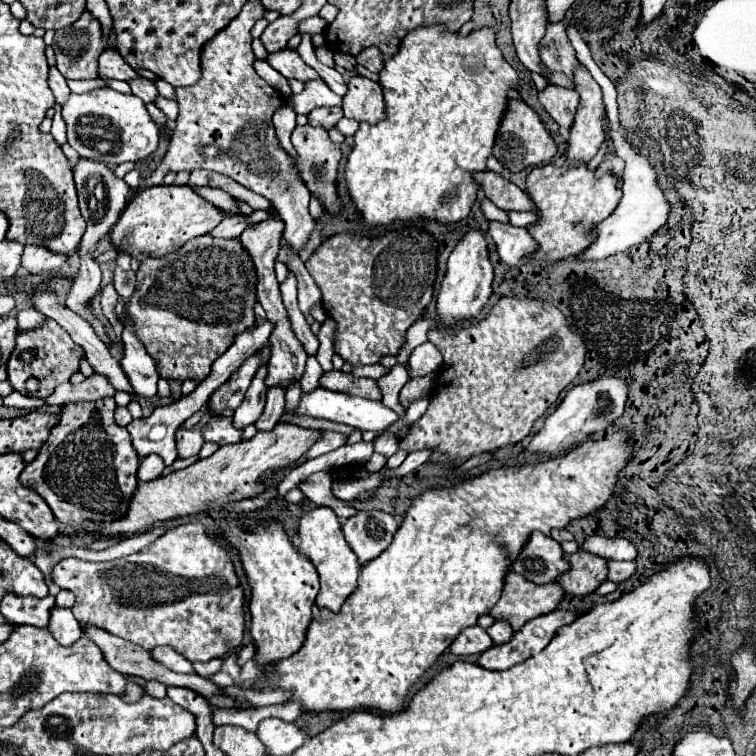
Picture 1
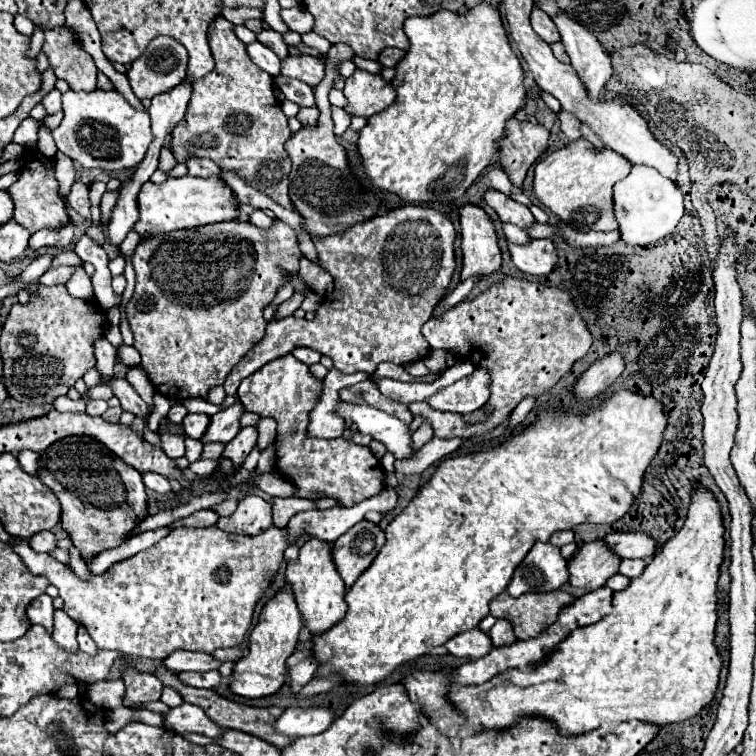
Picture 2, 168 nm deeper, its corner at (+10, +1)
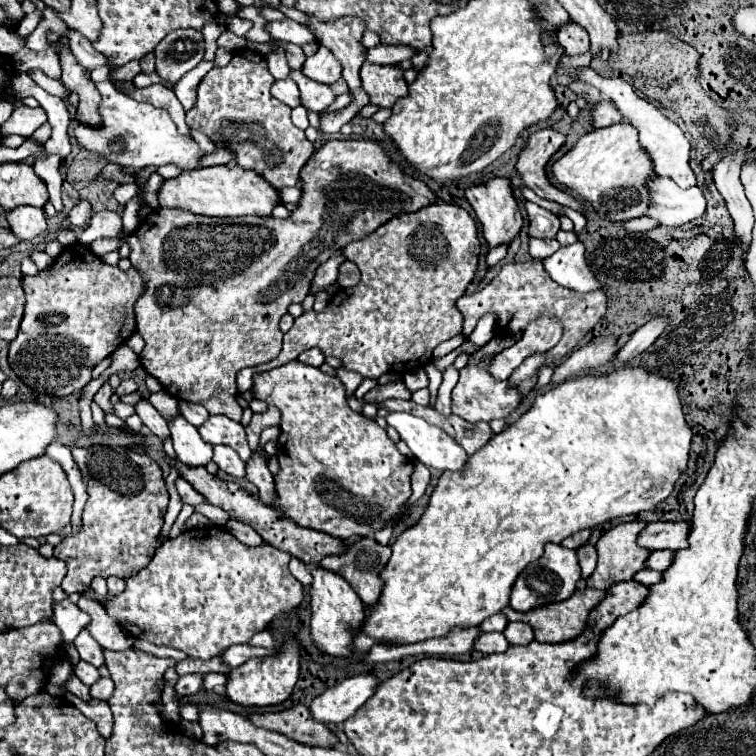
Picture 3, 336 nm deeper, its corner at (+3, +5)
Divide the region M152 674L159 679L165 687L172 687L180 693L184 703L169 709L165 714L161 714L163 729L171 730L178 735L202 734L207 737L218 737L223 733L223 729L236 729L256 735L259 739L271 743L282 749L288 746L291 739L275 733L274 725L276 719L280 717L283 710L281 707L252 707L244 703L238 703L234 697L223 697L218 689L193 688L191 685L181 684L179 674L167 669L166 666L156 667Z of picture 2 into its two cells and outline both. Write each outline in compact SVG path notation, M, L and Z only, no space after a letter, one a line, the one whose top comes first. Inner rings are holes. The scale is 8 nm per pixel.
M160 665L160 667L156 667L156 671L152 671L152 674L165 687L172 687L172 689L178 691L184 702L192 703L192 705L197 705L197 707L202 708L207 717L215 721L223 729L236 729L238 731L244 731L244 733L250 733L250 735L256 735L259 739L275 745L278 749L288 746L291 742L291 739L276 734L275 729L273 729L276 719L283 712L281 707L252 707L244 703L238 703L232 696L223 697L219 694L218 689L193 688L191 685L181 684L179 674L168 670L166 666Z
M182 703L161 714L163 729L171 730L178 735L202 734L207 737L218 737L223 728L207 717L202 708L192 703Z

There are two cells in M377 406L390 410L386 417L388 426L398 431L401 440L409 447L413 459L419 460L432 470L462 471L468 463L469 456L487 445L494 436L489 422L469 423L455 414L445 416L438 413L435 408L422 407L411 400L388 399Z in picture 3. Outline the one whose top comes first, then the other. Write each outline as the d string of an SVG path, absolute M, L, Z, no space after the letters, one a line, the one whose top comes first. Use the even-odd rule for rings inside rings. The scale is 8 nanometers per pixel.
M388 399L388 401L377 406L378 408L389 409L390 412L408 412L428 421L428 423L441 427L465 449L468 455L474 455L476 451L487 445L487 442L492 440L494 436L489 422L469 423L469 421L464 421L463 418L455 416L455 414L445 416L438 413L435 408L422 407L422 405L417 405L411 400Z
M390 412L386 417L386 422L388 426L392 426L398 431L401 440L405 441L409 447L413 459L419 460L427 468L440 472L465 469L470 455L441 427L428 423L428 421L408 412Z

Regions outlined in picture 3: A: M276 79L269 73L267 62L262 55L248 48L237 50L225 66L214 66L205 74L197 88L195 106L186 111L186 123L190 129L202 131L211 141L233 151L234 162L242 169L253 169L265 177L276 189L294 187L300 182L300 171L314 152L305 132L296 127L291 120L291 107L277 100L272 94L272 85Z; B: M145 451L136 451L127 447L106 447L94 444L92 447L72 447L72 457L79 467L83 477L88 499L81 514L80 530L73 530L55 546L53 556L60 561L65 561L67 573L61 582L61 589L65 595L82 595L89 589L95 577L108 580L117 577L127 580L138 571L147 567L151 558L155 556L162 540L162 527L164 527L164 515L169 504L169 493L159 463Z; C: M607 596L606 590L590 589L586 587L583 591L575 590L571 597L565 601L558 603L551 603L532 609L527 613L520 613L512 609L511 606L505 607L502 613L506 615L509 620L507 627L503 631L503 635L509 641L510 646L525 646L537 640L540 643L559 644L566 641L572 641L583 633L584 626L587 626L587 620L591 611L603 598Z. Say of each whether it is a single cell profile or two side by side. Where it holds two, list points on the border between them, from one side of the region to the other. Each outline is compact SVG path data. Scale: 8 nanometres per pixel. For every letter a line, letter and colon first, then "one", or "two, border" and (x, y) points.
A: one
B: one
C: two, border (509, 622), (511, 620), (525, 621), (532, 629), (535, 639)

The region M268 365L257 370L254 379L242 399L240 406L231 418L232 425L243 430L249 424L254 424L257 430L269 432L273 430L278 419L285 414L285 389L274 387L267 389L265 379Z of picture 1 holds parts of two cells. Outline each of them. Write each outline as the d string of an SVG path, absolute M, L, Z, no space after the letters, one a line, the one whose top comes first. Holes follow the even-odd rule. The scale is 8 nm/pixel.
M263 365L257 370L254 379L248 388L246 395L242 399L240 406L235 410L231 418L232 425L239 430L243 430L249 424L254 424L261 416L267 399L267 387L265 383L268 365Z
M274 387L267 389L267 399L264 410L261 416L254 422L257 430L261 432L269 432L273 430L278 419L281 418L282 414L285 414L285 389L281 387Z

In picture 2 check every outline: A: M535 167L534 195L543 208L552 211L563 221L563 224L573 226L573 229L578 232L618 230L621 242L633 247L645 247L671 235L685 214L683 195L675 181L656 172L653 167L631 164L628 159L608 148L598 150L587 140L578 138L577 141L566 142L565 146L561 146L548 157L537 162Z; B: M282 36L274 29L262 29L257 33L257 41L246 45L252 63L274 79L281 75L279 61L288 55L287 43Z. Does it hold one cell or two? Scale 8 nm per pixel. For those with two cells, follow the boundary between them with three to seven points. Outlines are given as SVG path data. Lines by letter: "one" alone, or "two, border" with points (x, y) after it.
A: two, border (631, 164), (628, 174), (618, 180), (612, 187), (612, 213), (617, 229)
B: two, border (257, 40), (267, 46), (280, 59)

